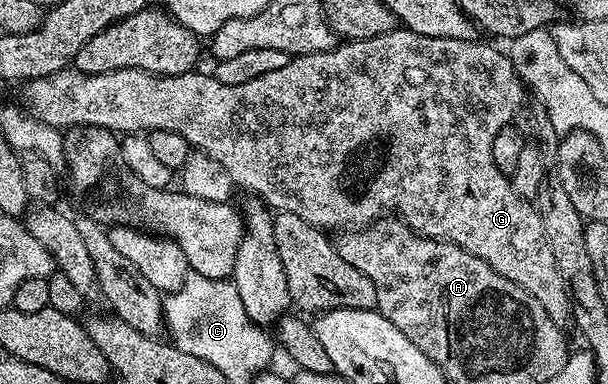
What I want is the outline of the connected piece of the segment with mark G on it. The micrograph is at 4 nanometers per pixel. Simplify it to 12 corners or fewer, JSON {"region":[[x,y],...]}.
{"region":[[397,27],[249,83],[74,67],[44,125],[177,131],[275,213],[394,215],[571,295],[493,163],[510,56]]}

